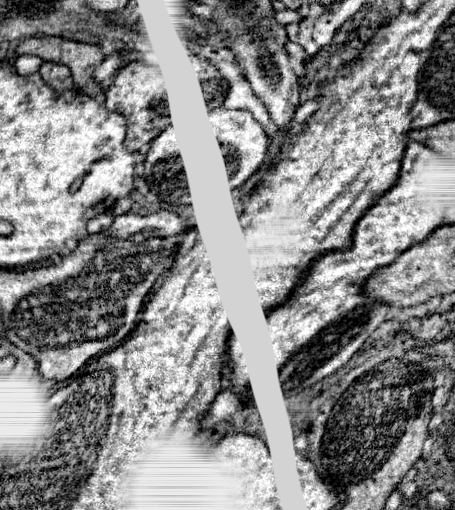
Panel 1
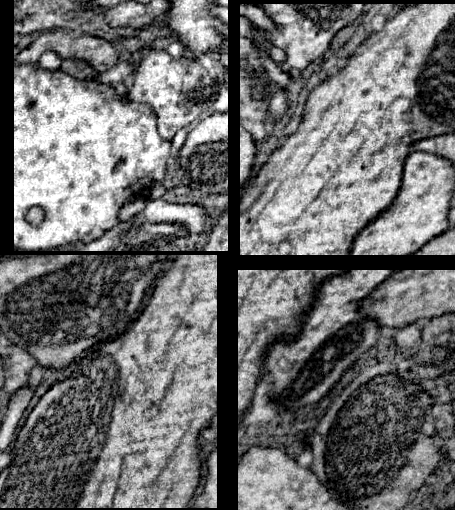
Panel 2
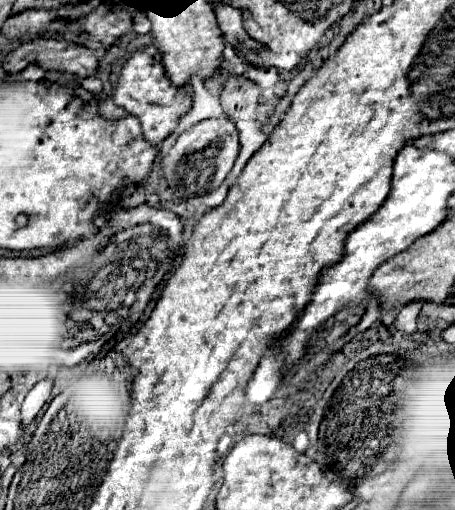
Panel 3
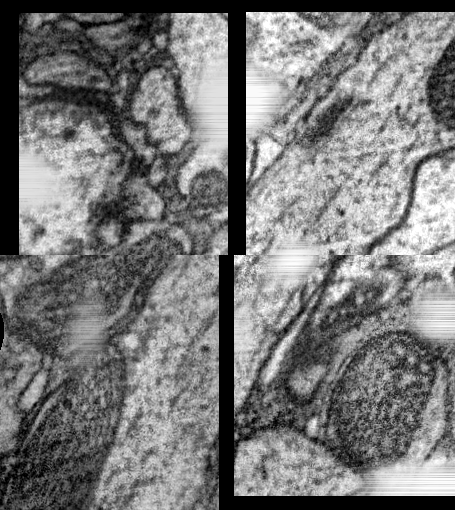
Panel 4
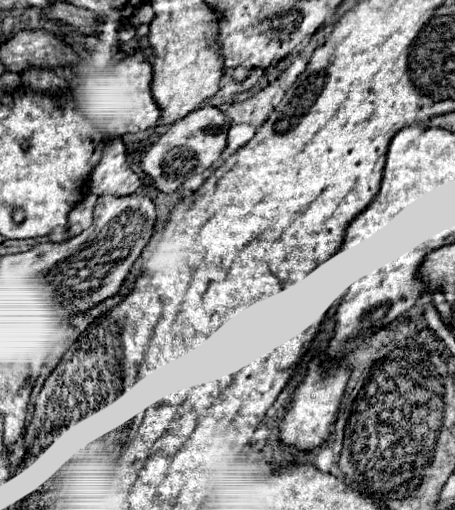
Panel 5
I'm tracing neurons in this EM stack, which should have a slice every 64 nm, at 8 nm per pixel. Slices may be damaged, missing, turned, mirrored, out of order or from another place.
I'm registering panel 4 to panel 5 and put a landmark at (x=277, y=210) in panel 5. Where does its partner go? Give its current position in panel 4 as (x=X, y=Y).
(x=303, y=233)

